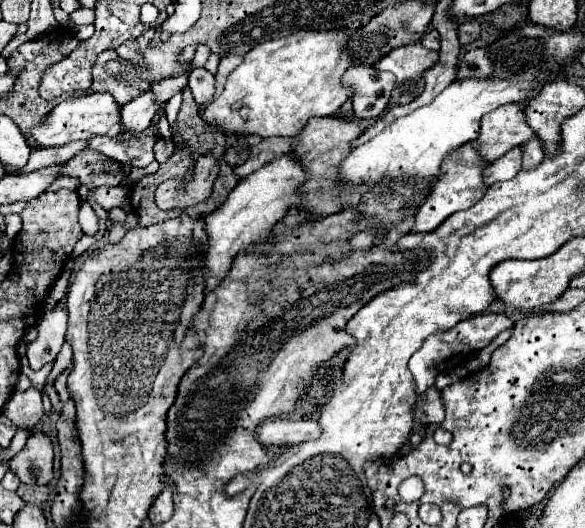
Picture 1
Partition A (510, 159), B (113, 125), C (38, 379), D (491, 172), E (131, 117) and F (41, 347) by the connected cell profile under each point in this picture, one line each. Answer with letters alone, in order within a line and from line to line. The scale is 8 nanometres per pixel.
A D
B
C
E
F

